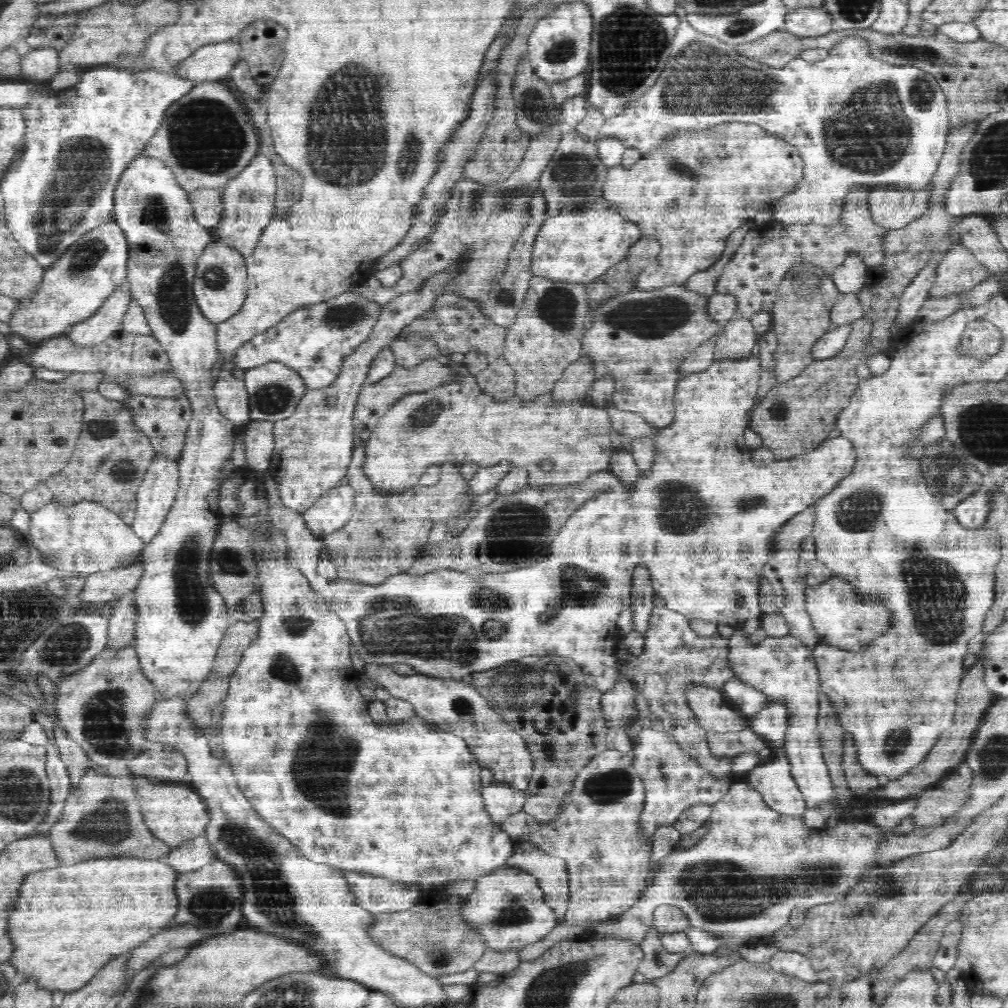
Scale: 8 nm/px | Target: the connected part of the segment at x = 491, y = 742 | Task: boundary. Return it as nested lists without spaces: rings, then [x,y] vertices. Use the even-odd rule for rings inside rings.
[[[366,664],[365,670],[365,677],[375,686],[382,685],[392,697],[411,703],[416,715],[424,717],[427,721],[430,720],[432,724],[438,724],[440,728],[456,736],[464,736],[472,752],[476,752],[480,764],[488,766],[494,772],[495,778],[506,778],[498,782],[522,790],[527,788],[529,780],[526,778],[530,778],[533,771],[530,760],[534,758],[530,756],[528,748],[524,748],[524,742],[520,740],[520,736],[512,732],[508,724],[500,722],[500,716],[496,716],[496,712],[488,707],[484,698],[468,682],[440,680],[421,673],[414,676],[400,676],[392,670],[390,665]]]

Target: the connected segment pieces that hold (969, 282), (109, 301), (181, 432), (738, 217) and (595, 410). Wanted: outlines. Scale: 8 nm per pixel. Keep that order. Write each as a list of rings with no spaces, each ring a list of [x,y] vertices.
[[[961,242],[952,244],[937,270],[935,285],[929,296],[949,297],[960,290],[972,288],[991,275],[987,266],[978,264],[967,246]]]
[[[116,286],[96,312],[78,320],[68,330],[70,337],[78,344],[98,344],[113,336],[123,325],[131,302],[134,300],[131,288]]]
[[[136,395],[126,399],[135,411],[135,423],[147,433],[155,452],[164,452],[167,456],[178,458],[185,442],[187,430],[194,416],[194,404],[187,396],[175,398]]]
[[[730,120],[728,122],[720,122],[720,124],[709,125],[708,128],[674,128],[672,132],[666,132],[660,138],[660,141],[654,144],[648,152],[644,152],[641,159],[634,162],[634,164],[628,167],[622,164],[609,167],[607,182],[604,185],[604,201],[607,203],[609,211],[614,212],[629,224],[636,224],[642,236],[652,237],[656,239],[656,242],[660,243],[661,252],[659,256],[651,266],[642,271],[637,280],[637,288],[651,291],[655,288],[664,288],[664,286],[674,283],[685,283],[692,275],[714,266],[720,259],[720,256],[722,256],[725,249],[725,241],[732,232],[743,226],[744,222],[753,221],[752,218],[756,218],[758,212],[769,210],[768,206],[771,202],[795,188],[794,184],[800,180],[803,174],[802,164],[798,149],[784,137],[768,132],[767,129],[762,128],[759,124]]]
[[[452,362],[444,367],[448,367],[448,380],[440,386],[432,386],[432,390],[405,393],[380,416],[376,428],[371,431],[364,445],[366,460],[363,467],[376,486],[388,492],[401,493],[418,485],[426,468],[434,467],[434,464],[438,467],[446,462],[478,462],[480,466],[490,466],[501,460],[513,460],[513,466],[526,468],[531,478],[529,484],[534,486],[572,484],[608,469],[610,454],[616,446],[628,448],[630,438],[613,428],[605,406],[590,402],[587,396],[559,400],[551,391],[536,394],[532,400],[526,401],[517,394],[500,399],[478,386],[475,375],[466,365]]]

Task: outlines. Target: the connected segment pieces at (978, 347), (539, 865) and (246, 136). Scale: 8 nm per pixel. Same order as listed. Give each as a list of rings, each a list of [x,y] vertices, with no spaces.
[[[974,318],[965,325],[964,333],[956,342],[956,356],[986,363],[1006,347],[1006,337],[987,318]]]
[[[515,841],[515,845],[515,854],[507,861],[507,866],[524,869],[524,872],[537,877],[544,891],[544,900],[547,901],[548,908],[552,909],[552,915],[556,916],[553,926],[564,922],[567,911],[564,904],[569,901],[569,888],[566,884],[568,878],[564,880],[564,876],[567,876],[564,862],[560,864],[556,855],[550,856],[538,851],[532,843]]]
[[[228,79],[204,80],[188,90],[186,96],[182,96],[168,107],[155,135],[148,141],[145,155],[170,168],[180,187],[188,193],[224,192],[231,180],[260,154],[260,134],[261,131],[255,127],[250,112],[242,101],[242,92]]]

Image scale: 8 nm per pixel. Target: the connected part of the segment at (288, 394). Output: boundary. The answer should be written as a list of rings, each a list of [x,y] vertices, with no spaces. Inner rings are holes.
[[[270,361],[262,366],[247,369],[243,379],[249,398],[248,422],[252,420],[276,421],[292,416],[308,389],[304,377],[290,365],[280,361]]]

